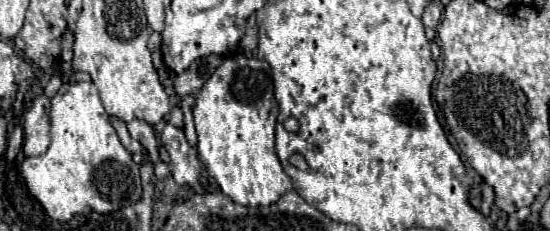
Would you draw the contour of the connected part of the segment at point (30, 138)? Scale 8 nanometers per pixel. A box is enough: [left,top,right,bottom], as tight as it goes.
[24,96,50,156]

